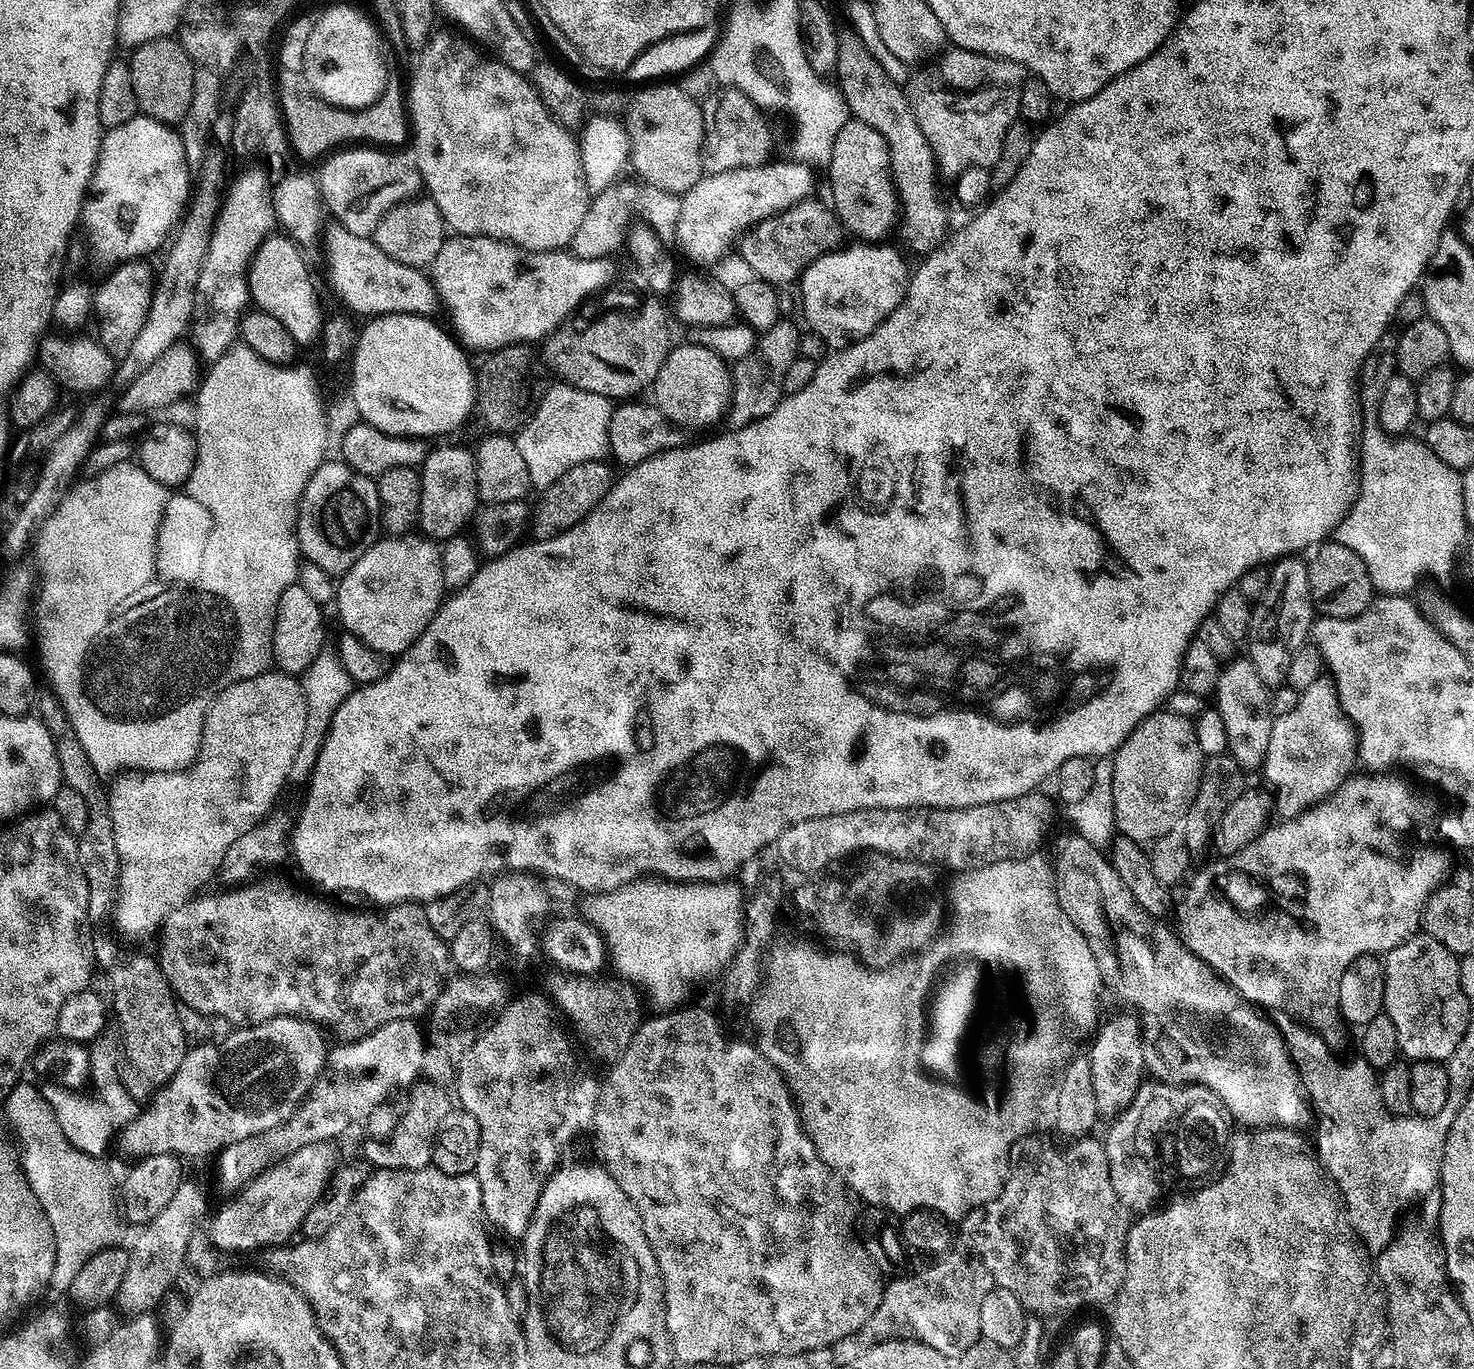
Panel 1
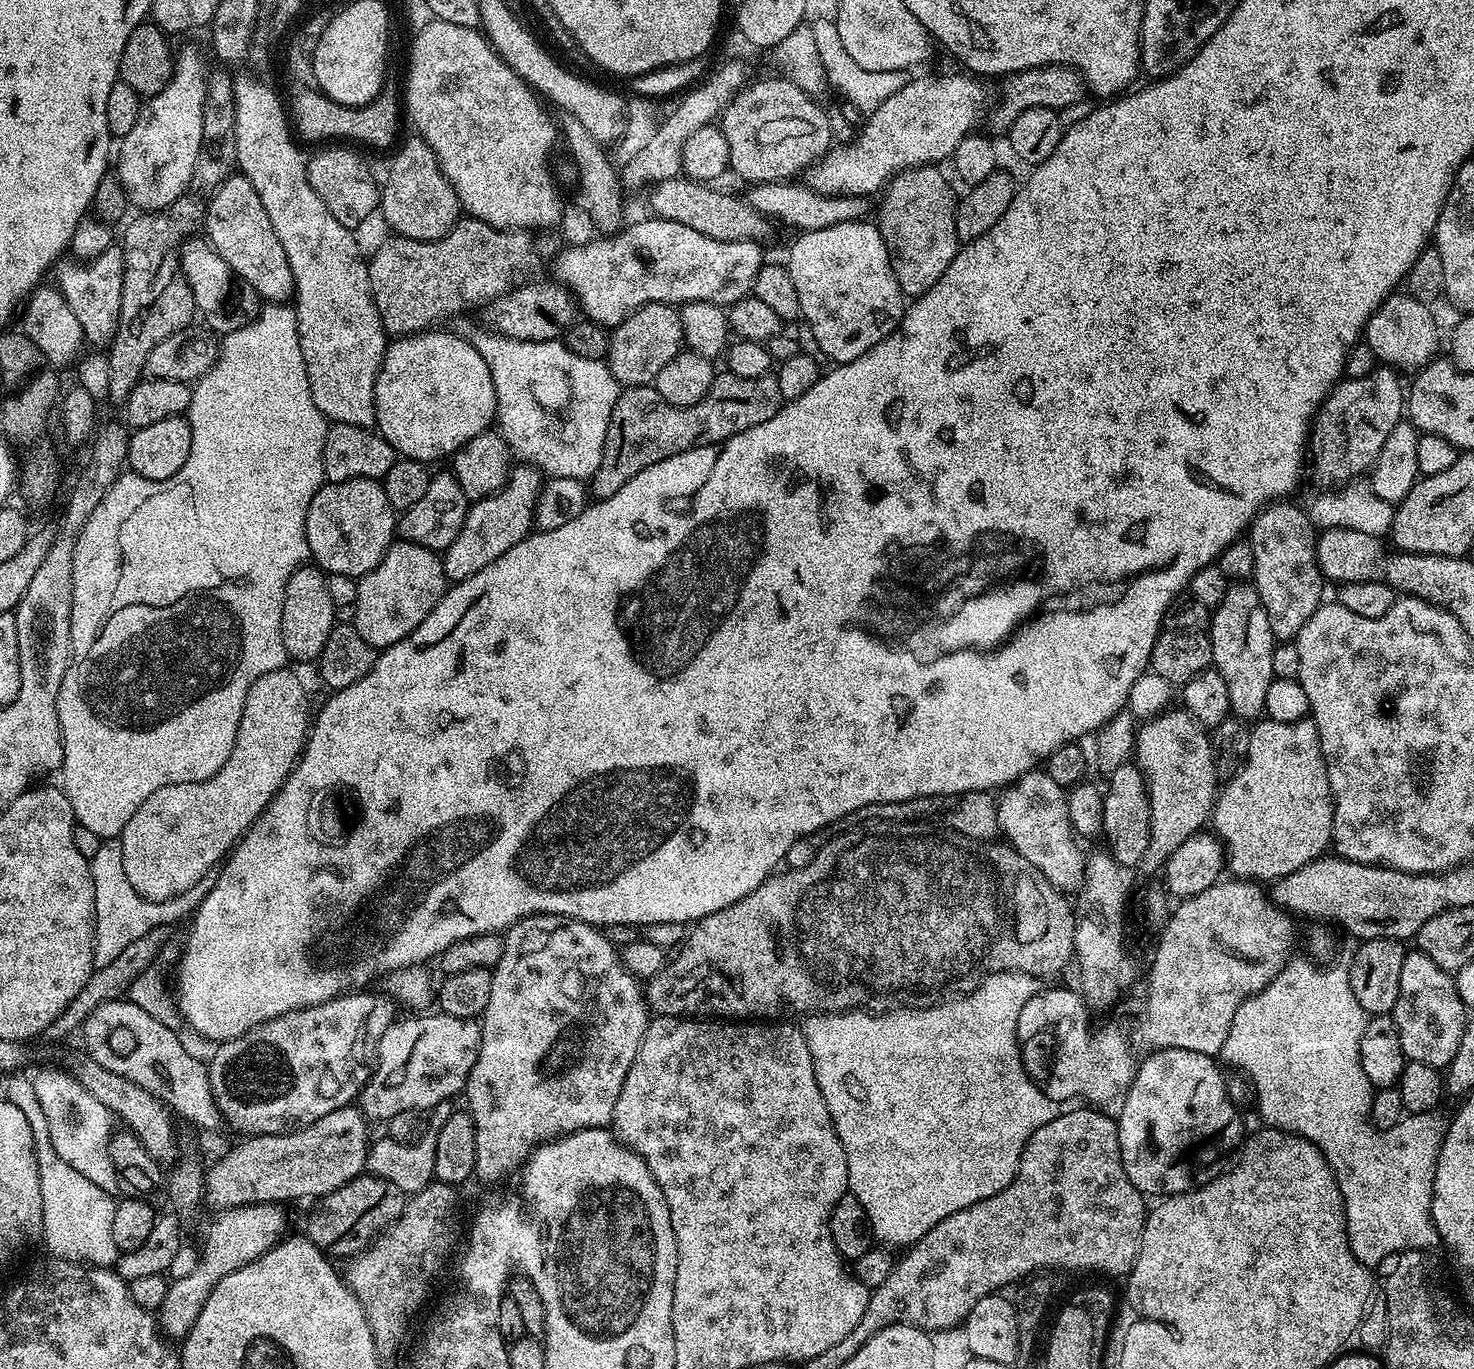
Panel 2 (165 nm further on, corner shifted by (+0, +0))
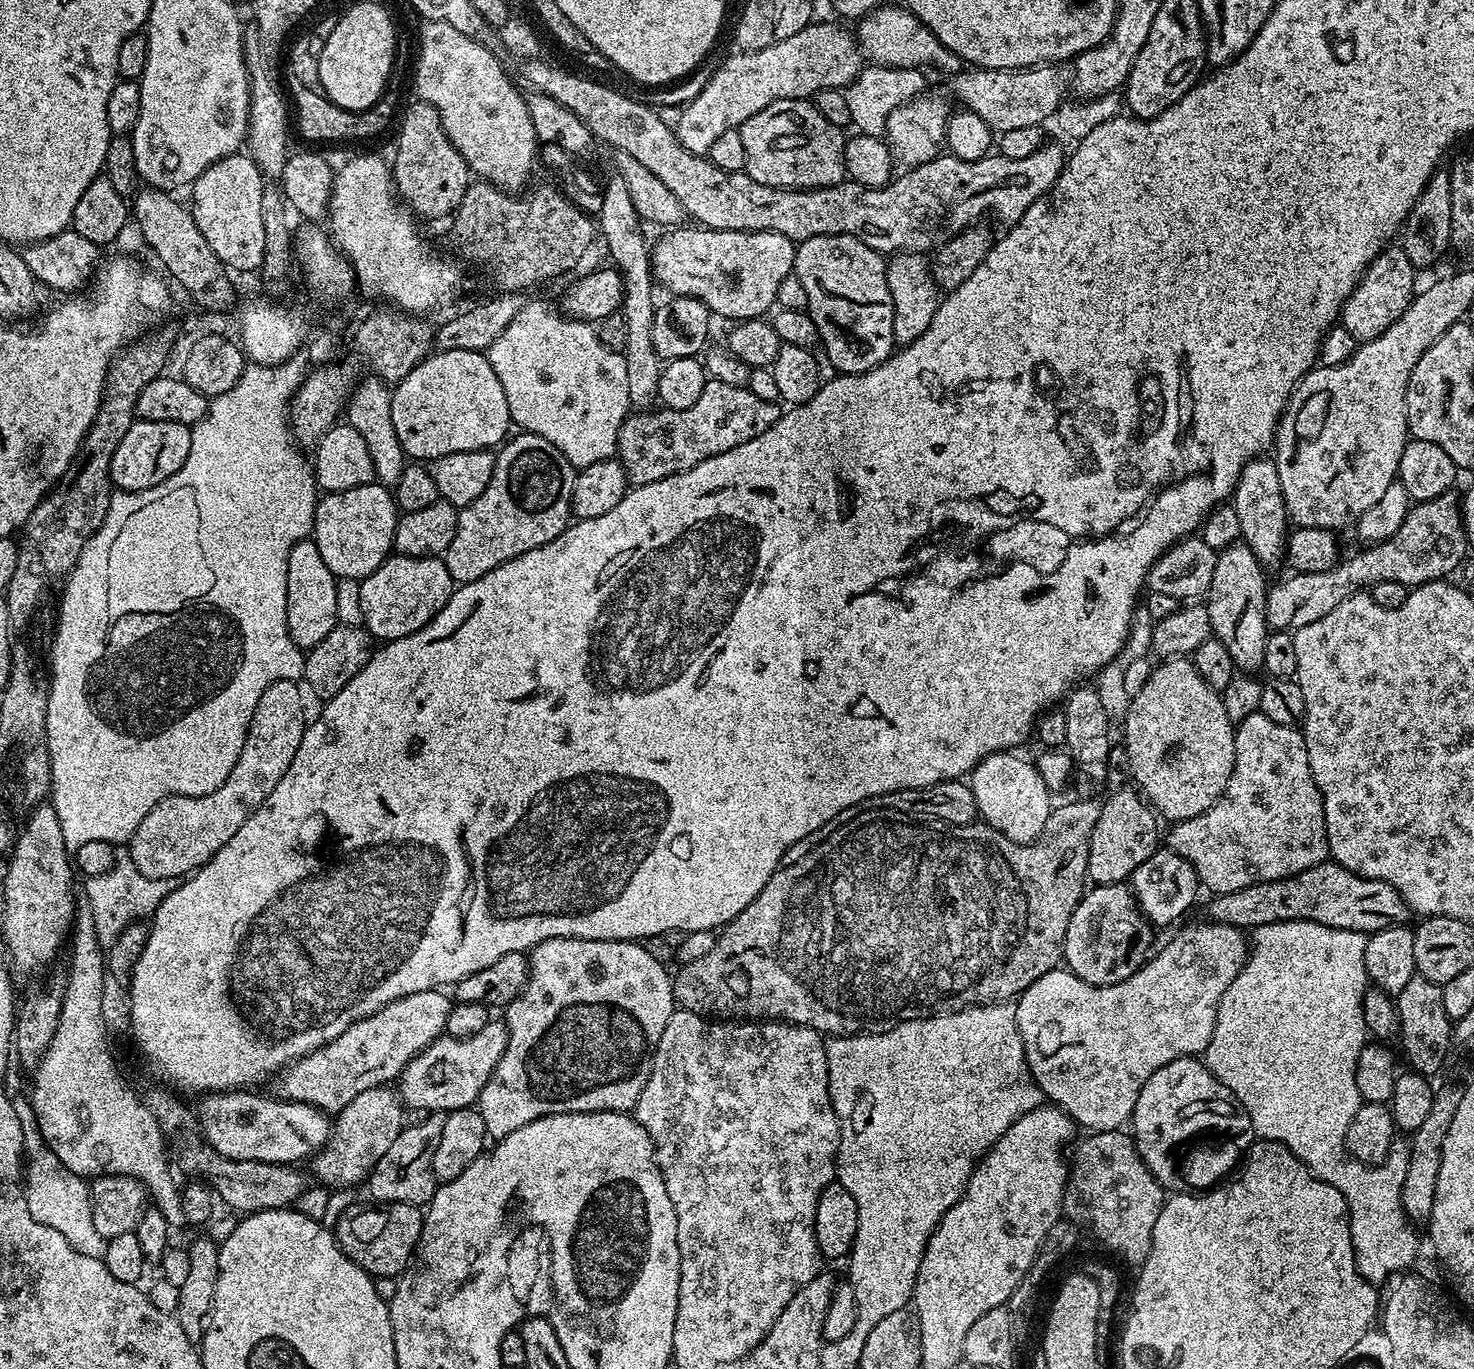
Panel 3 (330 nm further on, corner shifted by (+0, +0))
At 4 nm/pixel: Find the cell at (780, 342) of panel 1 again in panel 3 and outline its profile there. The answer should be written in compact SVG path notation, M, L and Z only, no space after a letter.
M709 379L707 386L698 397L698 402L686 410L670 410L663 406L655 410L636 410L622 422L616 456L624 472L628 476L629 485L658 482L670 474L678 474L698 466L698 462L706 462L706 458L714 458L714 454L722 454L726 450L734 450L734 446L742 446L742 442L750 442L758 434L762 434L782 415L779 403L758 398L747 386L730 386L721 380Z

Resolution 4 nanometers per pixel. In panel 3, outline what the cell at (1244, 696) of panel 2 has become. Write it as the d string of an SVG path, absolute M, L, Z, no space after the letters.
M1231 544L1216 554L1214 582L1210 582L1210 590L1206 597L1212 636L1220 640L1222 646L1226 646L1226 650L1230 650L1230 658L1234 658L1237 669L1244 674L1255 673L1264 667L1266 642L1270 635L1264 613L1269 589L1269 585L1264 584L1264 572L1265 565L1261 564L1248 544Z

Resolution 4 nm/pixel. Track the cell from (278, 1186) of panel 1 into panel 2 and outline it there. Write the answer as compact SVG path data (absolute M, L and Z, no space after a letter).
M247 1204L241 1208L225 1208L217 1215L220 1217L209 1226L204 1236L204 1248L199 1249L199 1260L194 1270L186 1277L173 1279L164 1292L160 1316L158 1312L158 1328L169 1341L183 1341L194 1322L198 1322L198 1314L202 1314L206 1298L210 1298L214 1286L218 1286L226 1274L254 1262L285 1239L289 1229L284 1211L278 1204Z

